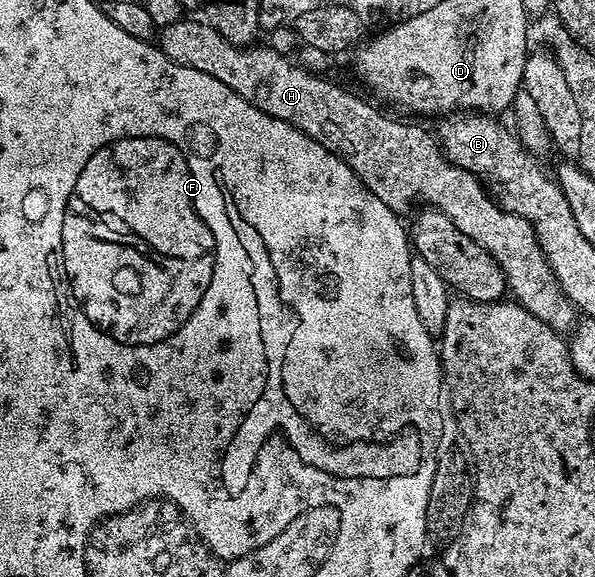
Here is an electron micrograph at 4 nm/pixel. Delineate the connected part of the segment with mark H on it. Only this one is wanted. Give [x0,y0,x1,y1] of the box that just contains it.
[157,20,577,332]

